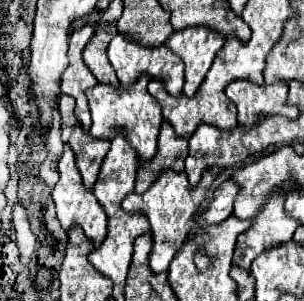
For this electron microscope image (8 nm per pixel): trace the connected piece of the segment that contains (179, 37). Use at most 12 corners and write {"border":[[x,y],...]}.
{"border":[[207,27],[175,31],[165,45],[185,63],[195,95],[225,39]]}

